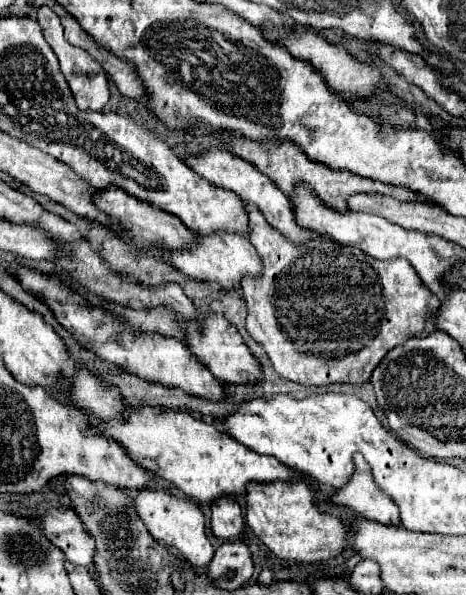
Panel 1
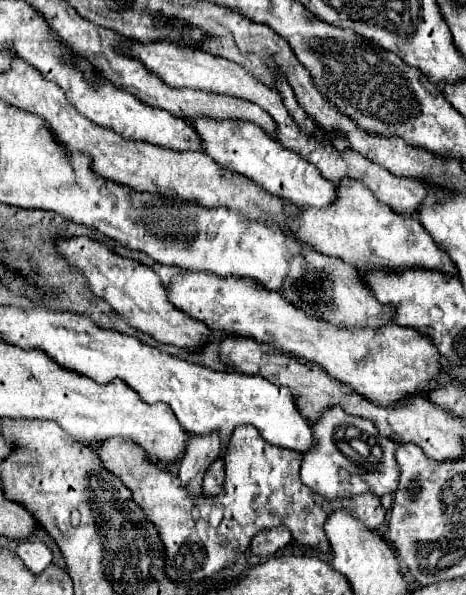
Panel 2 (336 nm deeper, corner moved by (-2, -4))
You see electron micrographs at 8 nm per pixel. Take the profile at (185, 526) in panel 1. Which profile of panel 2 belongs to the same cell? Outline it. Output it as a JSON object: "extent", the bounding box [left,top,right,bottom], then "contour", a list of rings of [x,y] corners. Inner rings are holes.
{"extent":[179,436,221,496],"contour":[[[191,436],[185,456],[181,458],[179,466],[179,482],[181,486],[193,496],[203,496],[203,476],[207,468],[219,458],[221,444],[217,436]]]}

